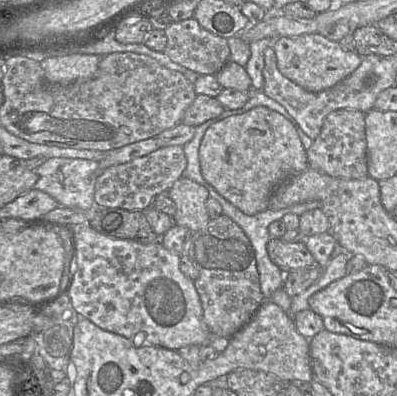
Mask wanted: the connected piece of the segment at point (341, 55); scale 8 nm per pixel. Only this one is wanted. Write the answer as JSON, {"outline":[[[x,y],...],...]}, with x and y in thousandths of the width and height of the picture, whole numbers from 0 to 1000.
{"outline":[[[806,83],[703,93],[685,106],[705,182],[773,230],[804,232],[839,220],[879,192],[909,162],[899,131],[864,124],[854,106],[829,101]]]}

